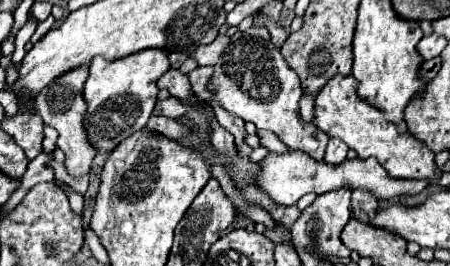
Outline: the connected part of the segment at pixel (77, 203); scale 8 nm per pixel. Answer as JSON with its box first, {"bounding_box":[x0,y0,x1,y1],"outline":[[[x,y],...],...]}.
{"bounding_box":[62,187,84,217],"outline":[[[62,187],[62,189],[66,189],[66,193],[68,193],[68,199],[70,199],[70,205],[72,205],[72,211],[76,213],[76,215],[80,215],[80,217],[84,217],[84,197],[80,195],[80,193],[74,193],[70,187]]]}

